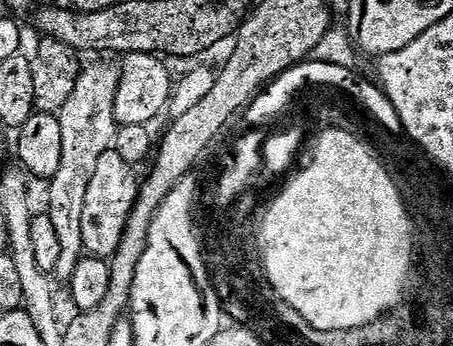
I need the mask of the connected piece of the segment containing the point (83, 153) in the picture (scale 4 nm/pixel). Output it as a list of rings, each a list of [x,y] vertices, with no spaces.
[[[91,63],[82,68],[77,85],[57,114],[61,121],[62,153],[61,166],[49,181],[49,205],[45,207],[53,229],[57,231],[61,252],[53,272],[54,278],[63,283],[70,282],[74,269],[84,256],[81,241],[81,214],[84,208],[85,192],[93,179],[94,170],[101,154],[114,146],[119,130],[115,117],[115,98],[119,88],[121,71],[111,63]]]

